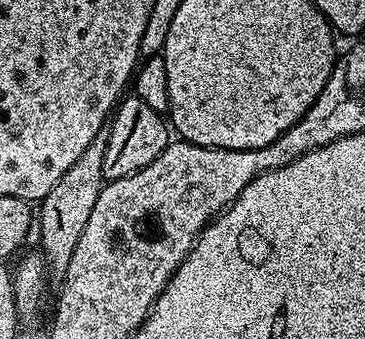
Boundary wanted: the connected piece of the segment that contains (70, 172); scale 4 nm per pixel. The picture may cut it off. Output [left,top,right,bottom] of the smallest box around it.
[39,129,108,276]

